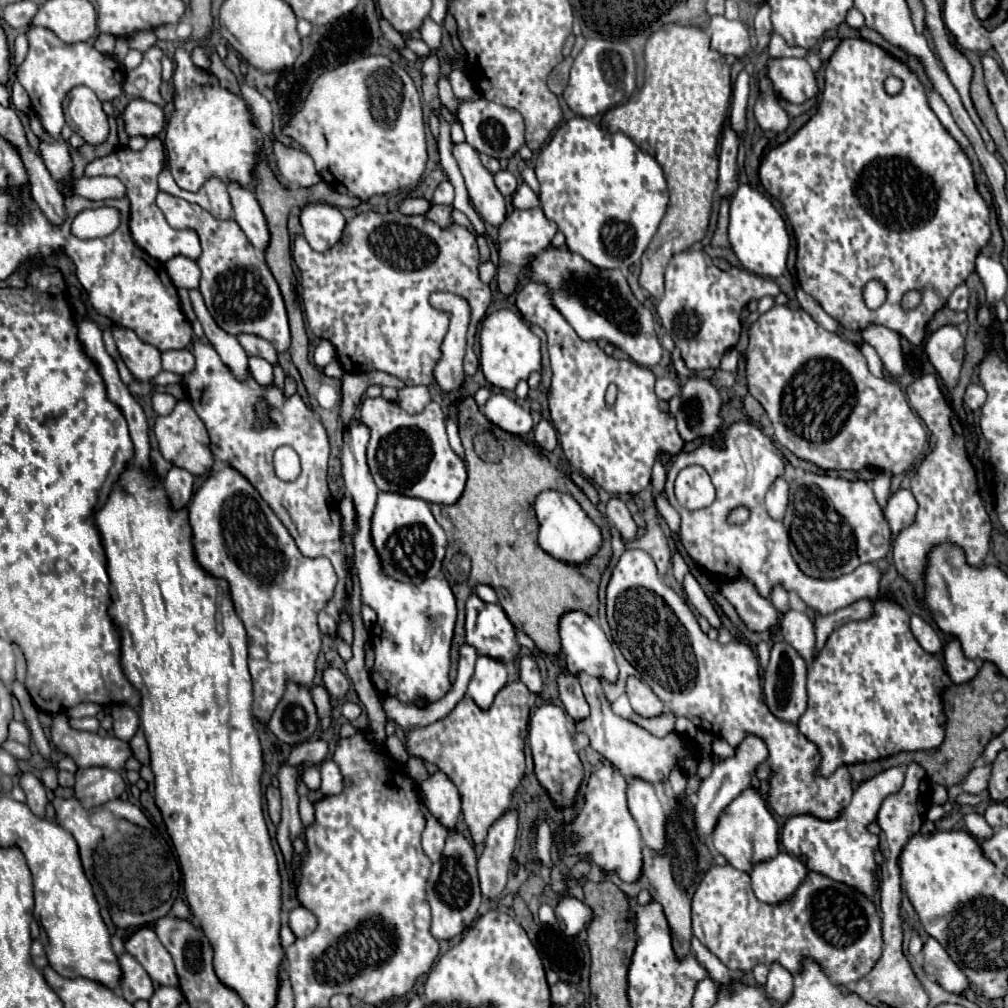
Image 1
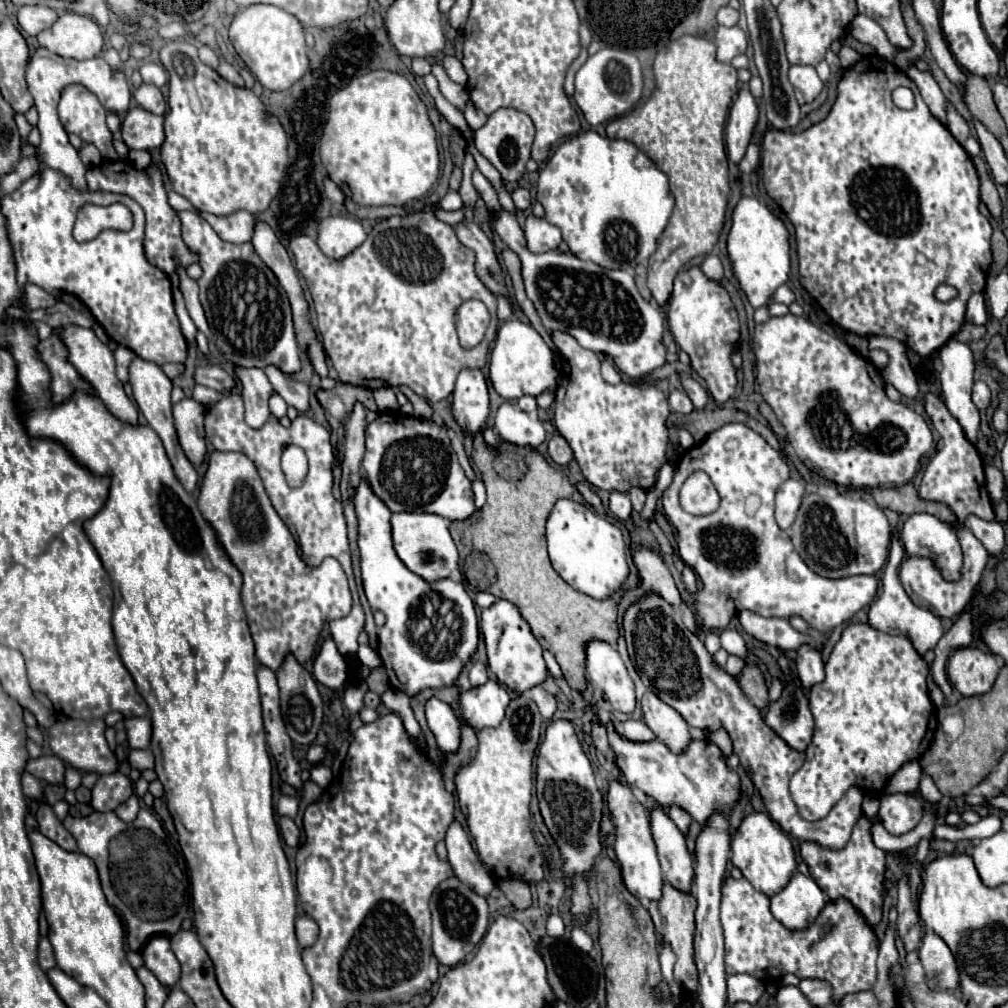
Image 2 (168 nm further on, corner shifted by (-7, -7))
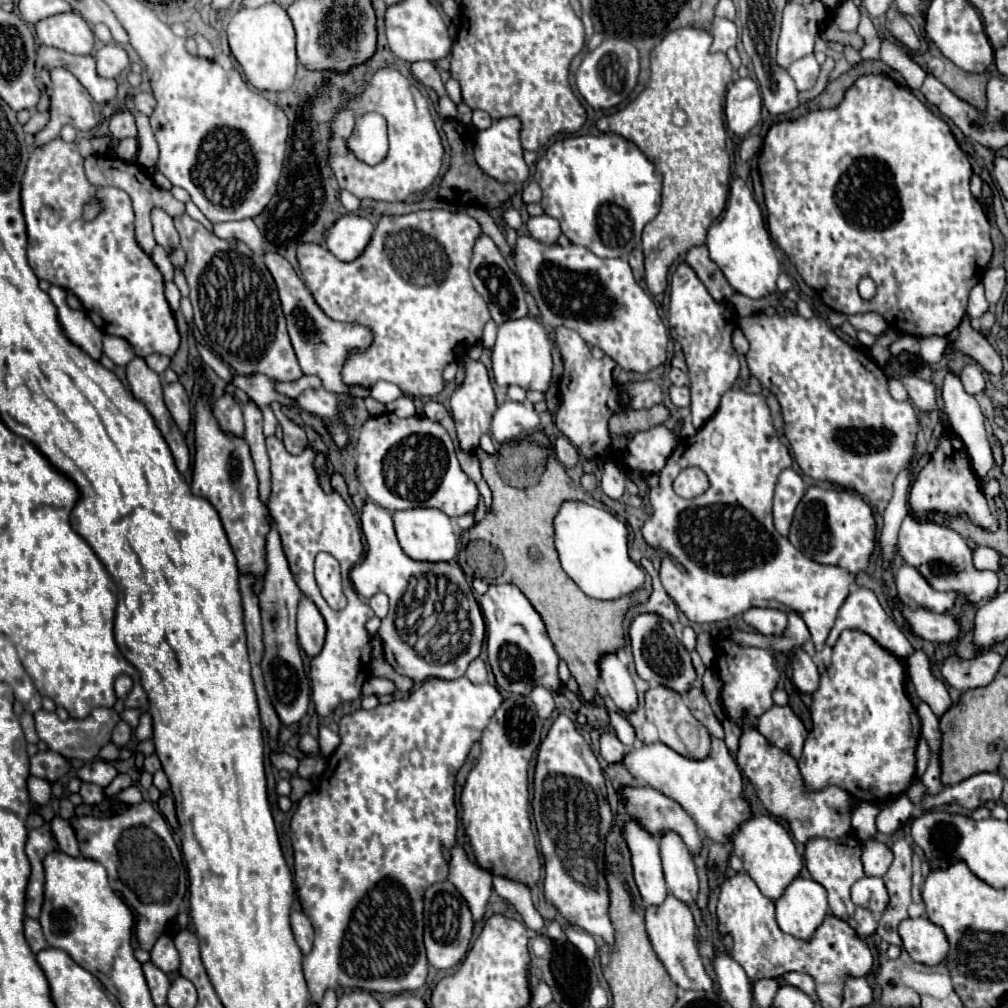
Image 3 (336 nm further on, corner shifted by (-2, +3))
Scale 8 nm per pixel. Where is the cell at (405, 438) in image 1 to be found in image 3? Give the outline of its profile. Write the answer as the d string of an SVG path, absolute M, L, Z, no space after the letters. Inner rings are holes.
M396 414L372 416L362 424L356 442L356 476L372 502L388 512L410 508L438 508L456 518L476 512L480 492L458 464L452 438L434 420L398 418Z

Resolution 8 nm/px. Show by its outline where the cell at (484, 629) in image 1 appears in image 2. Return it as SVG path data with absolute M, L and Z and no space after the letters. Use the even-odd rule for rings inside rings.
M497 600L491 608L481 612L481 634L485 638L487 646L487 658L489 668L497 676L501 684L515 692L525 692L537 684L541 684L547 678L547 666L541 656L541 646L537 638L533 636L529 624L521 618L515 604L507 600Z

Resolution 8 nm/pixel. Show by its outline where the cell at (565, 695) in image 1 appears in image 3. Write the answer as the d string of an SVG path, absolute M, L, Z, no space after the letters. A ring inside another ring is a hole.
M610 732L602 734L600 738L600 756L608 762L608 764L618 764L624 760L626 756L626 746Z

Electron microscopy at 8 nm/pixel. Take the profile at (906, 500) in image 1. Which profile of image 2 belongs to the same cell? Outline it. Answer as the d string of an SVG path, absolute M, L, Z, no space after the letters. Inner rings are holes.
M911 514L903 524L901 542L907 554L927 556L935 560L947 580L959 580L963 556L957 536L949 524L931 514Z

